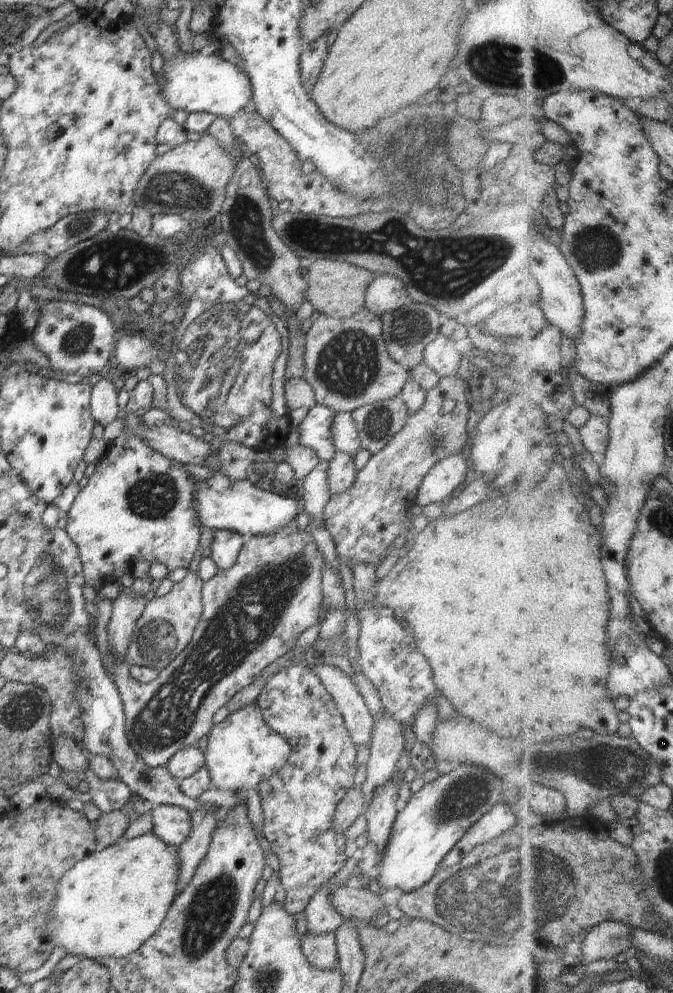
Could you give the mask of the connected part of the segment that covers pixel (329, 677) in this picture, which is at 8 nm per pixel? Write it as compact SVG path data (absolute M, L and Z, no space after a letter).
M323 663L314 666L312 671L318 675L324 688L332 696L357 750L359 746L370 744L374 718L352 678L339 667Z

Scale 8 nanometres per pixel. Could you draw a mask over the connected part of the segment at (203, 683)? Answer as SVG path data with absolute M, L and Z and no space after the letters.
M292 521L289 525L279 528L275 533L248 537L244 546L241 546L236 562L226 570L219 570L217 574L208 581L204 581L201 592L201 601L203 604L202 616L194 629L188 646L186 646L186 648L174 660L172 660L172 662L169 662L168 666L165 666L161 671L159 671L159 675L156 680L149 683L141 683L135 678L132 678L132 675L129 673L129 666L126 663L122 661L119 663L111 661L111 653L113 650L108 642L107 624L109 623L112 614L112 601L110 598L99 597L97 593L90 594L90 597L92 600L96 601L95 604L98 606L98 612L96 612L98 616L93 618L93 634L95 643L98 647L98 652L100 653L104 668L109 672L111 679L114 681L114 684L118 689L119 695L121 696L126 719L126 736L129 738L132 750L134 750L134 752L145 762L146 765L151 766L152 768L166 766L166 763L180 749L186 748L190 745L196 746L198 740L209 733L209 730L213 725L214 713L220 707L224 707L230 698L232 698L236 692L240 692L244 686L252 684L256 676L260 675L262 670L264 670L264 668L266 668L269 664L272 664L276 658L280 658L280 656L284 656L286 652L295 649L296 640L298 640L298 636L300 636L304 630L312 628L314 624L319 624L320 606L324 603L323 592L321 591L321 578L323 576L324 567L325 561L323 559L322 552L318 549L310 531L300 529L296 521Z

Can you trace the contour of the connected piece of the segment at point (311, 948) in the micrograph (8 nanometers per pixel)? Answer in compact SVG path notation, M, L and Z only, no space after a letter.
M305 933L299 940L306 960L319 969L330 970L337 966L337 944L334 933Z

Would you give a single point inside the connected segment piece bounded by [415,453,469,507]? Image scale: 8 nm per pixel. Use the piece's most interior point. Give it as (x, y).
(444, 477)

